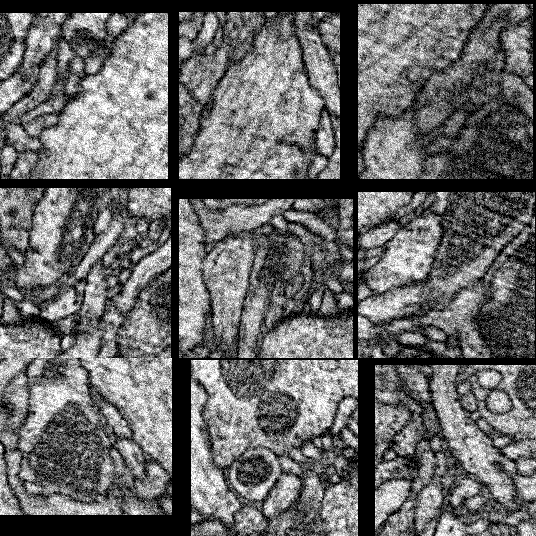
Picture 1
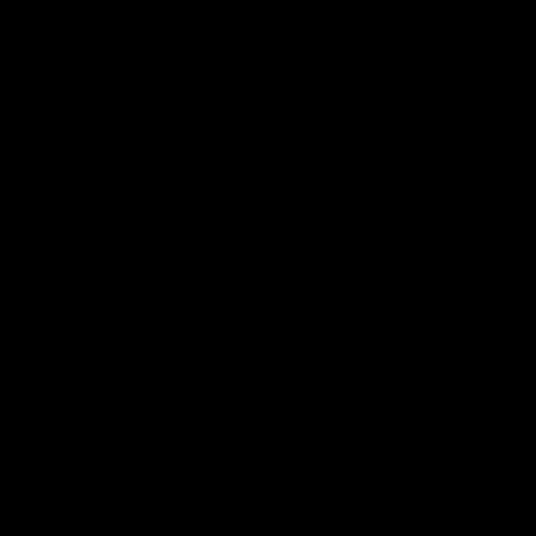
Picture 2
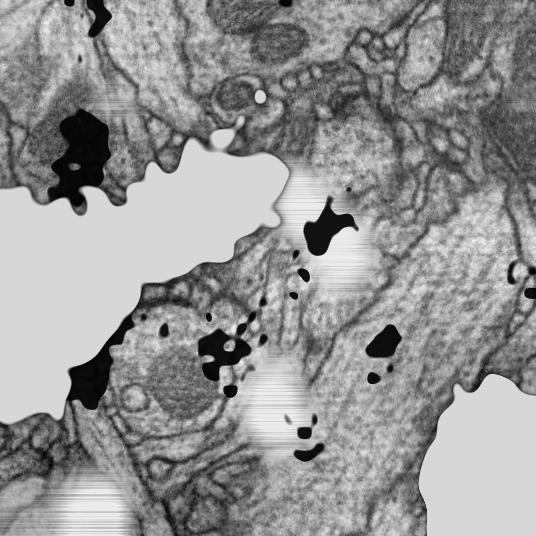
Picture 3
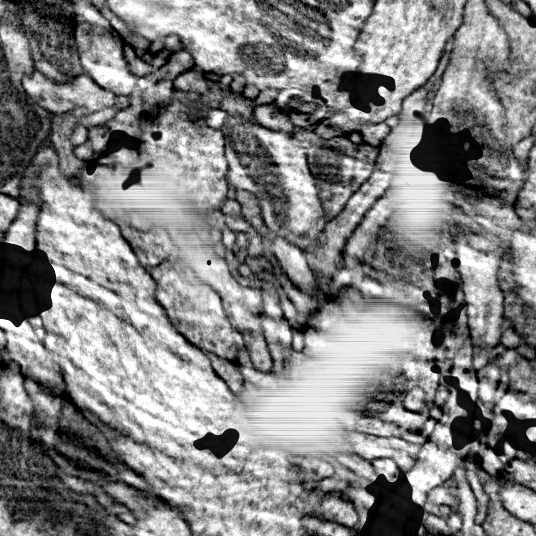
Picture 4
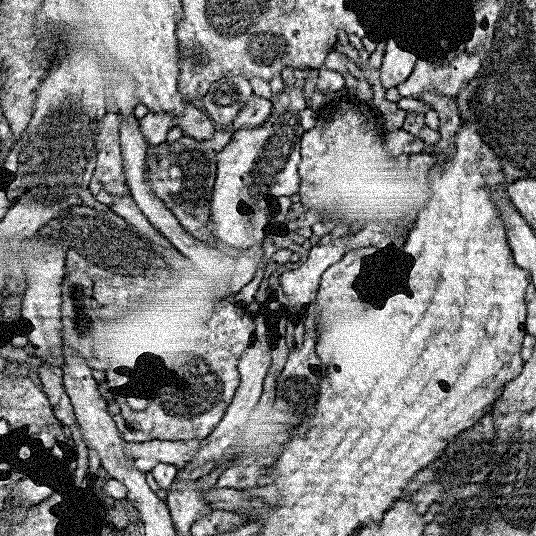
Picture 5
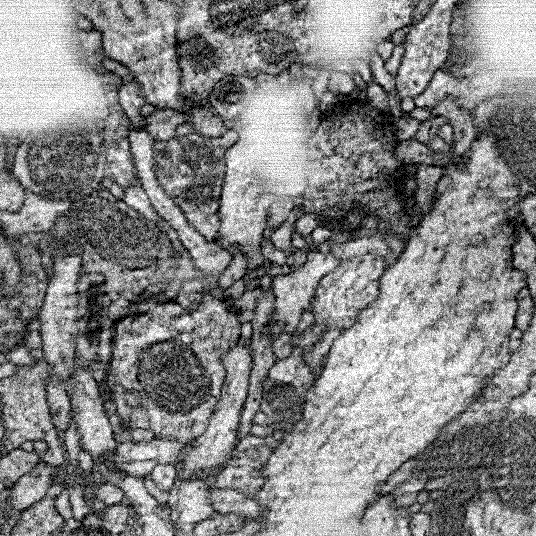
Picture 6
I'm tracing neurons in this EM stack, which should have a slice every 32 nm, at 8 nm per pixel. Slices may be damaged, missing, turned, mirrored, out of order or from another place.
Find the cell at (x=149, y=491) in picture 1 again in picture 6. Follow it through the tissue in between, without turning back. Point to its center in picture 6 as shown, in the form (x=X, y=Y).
(x=162, y=124)

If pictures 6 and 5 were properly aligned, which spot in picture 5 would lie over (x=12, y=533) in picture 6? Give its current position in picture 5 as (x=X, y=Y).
(x=28, y=524)

